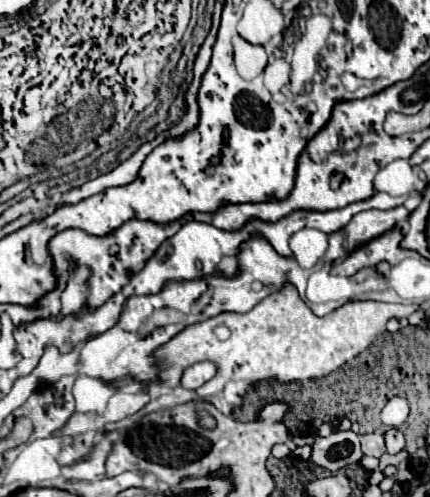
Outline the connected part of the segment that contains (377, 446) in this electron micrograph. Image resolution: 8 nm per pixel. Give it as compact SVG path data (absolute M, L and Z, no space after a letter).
M363 434L360 435L361 448L363 448L363 454L367 456L375 456L375 458L381 458L383 452L385 452L385 444L383 444L383 436L381 434Z

